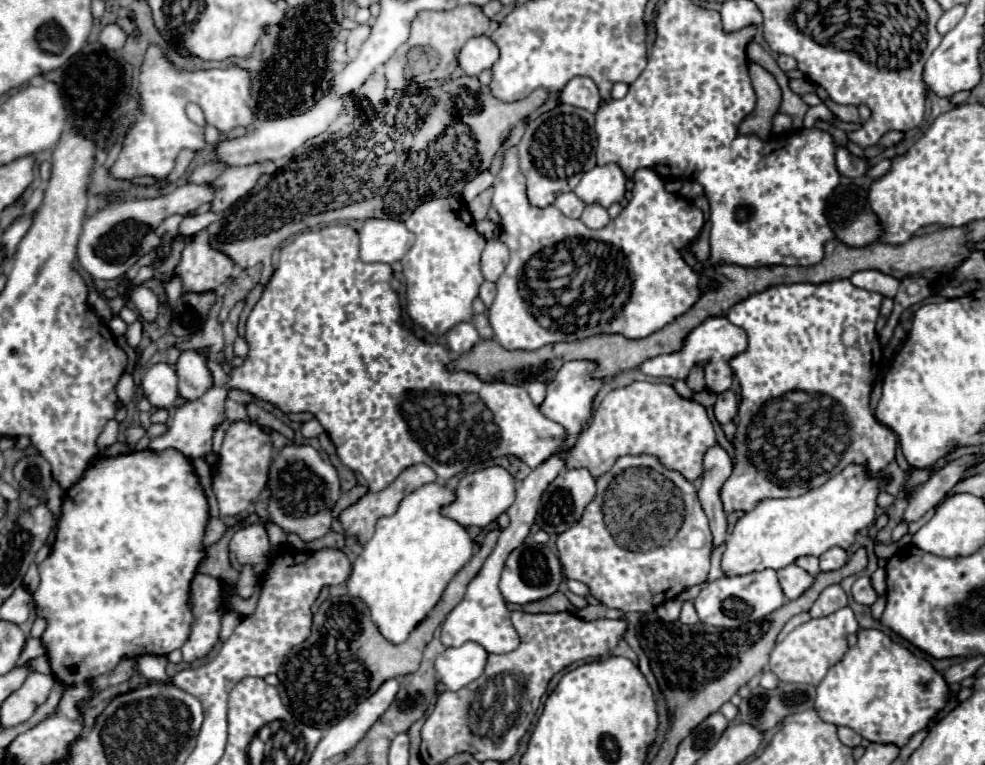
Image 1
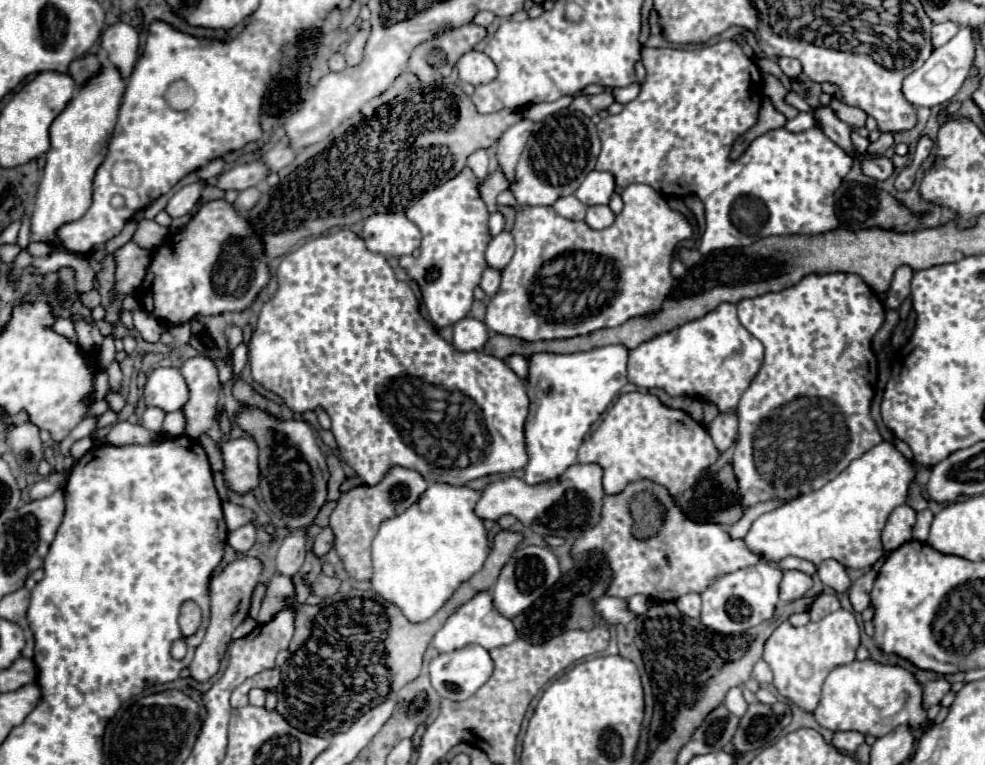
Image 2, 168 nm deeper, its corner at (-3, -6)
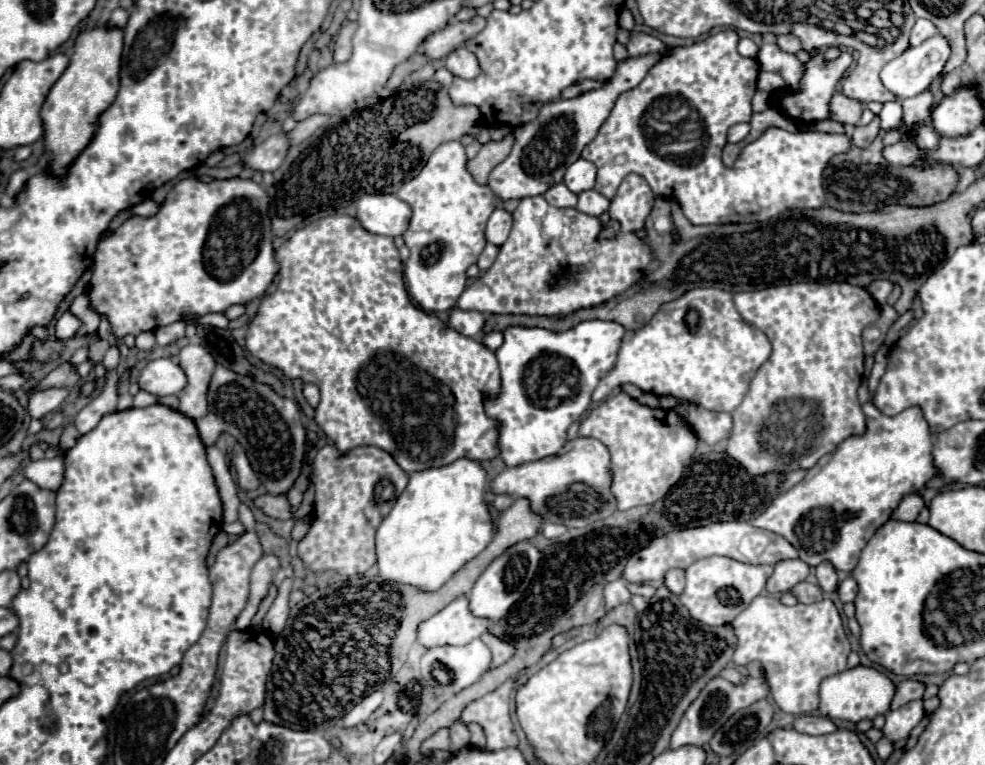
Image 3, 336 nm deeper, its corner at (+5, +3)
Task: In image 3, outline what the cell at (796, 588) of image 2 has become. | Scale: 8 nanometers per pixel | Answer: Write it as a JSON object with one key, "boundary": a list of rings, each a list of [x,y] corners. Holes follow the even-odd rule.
{"boundary":[[[783,560],[775,564],[771,578],[767,580],[769,594],[789,592],[795,584],[803,582],[809,576],[809,566],[803,560]]]}

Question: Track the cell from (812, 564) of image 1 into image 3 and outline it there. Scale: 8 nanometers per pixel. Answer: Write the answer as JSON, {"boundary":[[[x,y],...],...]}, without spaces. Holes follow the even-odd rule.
{"boundary":[[[713,522],[707,526],[699,528],[685,528],[685,530],[673,530],[665,534],[663,538],[653,538],[645,548],[637,550],[625,570],[623,578],[627,582],[651,582],[651,580],[663,580],[665,574],[673,568],[689,568],[693,562],[705,556],[729,556],[739,562],[749,562],[749,564],[777,564],[783,558],[797,558],[797,550],[779,534],[761,530],[751,526],[749,522]],[[769,534],[769,542],[767,542]],[[785,554],[785,556],[783,556]]]}

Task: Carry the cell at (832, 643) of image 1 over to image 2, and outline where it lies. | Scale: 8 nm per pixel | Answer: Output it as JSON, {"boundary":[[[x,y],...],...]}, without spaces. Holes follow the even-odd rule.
{"boundary":[[[837,609],[823,617],[821,621],[809,621],[803,627],[793,627],[789,621],[783,621],[763,645],[763,661],[773,671],[773,685],[791,705],[813,713],[819,705],[821,685],[825,677],[839,665],[855,661],[855,651],[859,647],[859,625],[853,613]]]}

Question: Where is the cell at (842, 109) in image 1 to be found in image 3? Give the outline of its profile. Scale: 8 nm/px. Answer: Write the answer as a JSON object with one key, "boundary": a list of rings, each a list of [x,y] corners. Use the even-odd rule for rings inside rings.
{"boundary":[[[835,94],[829,102],[829,118],[843,124],[857,126],[861,112],[863,112],[863,104],[853,98],[847,98],[845,94]]]}

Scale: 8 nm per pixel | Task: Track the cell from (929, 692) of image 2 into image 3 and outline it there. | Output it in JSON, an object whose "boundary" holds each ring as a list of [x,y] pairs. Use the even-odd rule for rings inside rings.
{"boundary":[[[905,680],[897,686],[897,694],[891,702],[891,708],[899,708],[899,706],[905,706],[907,702],[911,700],[919,700],[923,698],[923,692],[925,692],[925,684],[923,682],[917,682],[917,680]]]}

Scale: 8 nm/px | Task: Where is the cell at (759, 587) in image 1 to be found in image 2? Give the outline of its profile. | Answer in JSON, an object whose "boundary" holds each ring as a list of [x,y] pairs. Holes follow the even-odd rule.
{"boundary":[[[759,563],[753,567],[745,567],[727,575],[721,575],[715,579],[707,591],[701,593],[701,623],[713,631],[735,635],[739,631],[747,631],[749,627],[755,627],[767,619],[773,617],[775,605],[779,601],[779,583],[781,583],[783,571],[771,563]]]}

